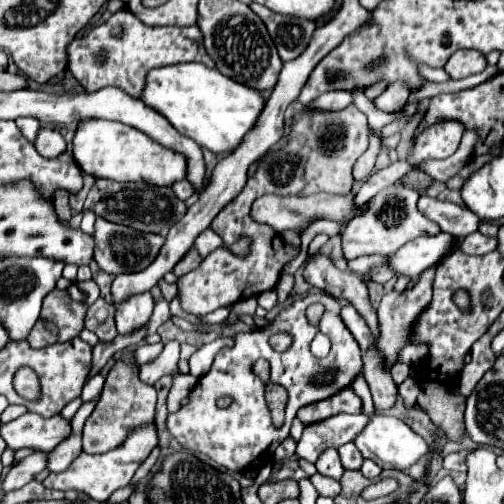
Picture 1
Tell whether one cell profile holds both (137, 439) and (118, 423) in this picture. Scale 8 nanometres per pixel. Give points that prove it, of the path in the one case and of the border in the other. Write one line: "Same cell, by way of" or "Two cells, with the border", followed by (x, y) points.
Two cells, with the border (83, 452), (101, 454), (112, 451), (115, 447), (121, 446), (121, 443), (125, 441), (132, 428), (154, 421)

